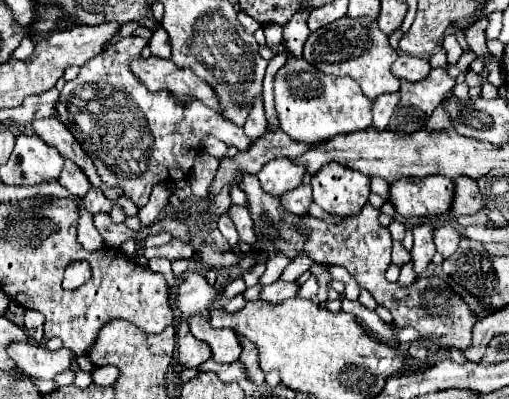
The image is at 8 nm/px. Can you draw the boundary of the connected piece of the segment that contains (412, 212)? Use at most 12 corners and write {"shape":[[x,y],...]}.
{"shape":[[402,177],[390,203],[406,219],[448,213],[452,179]]}

